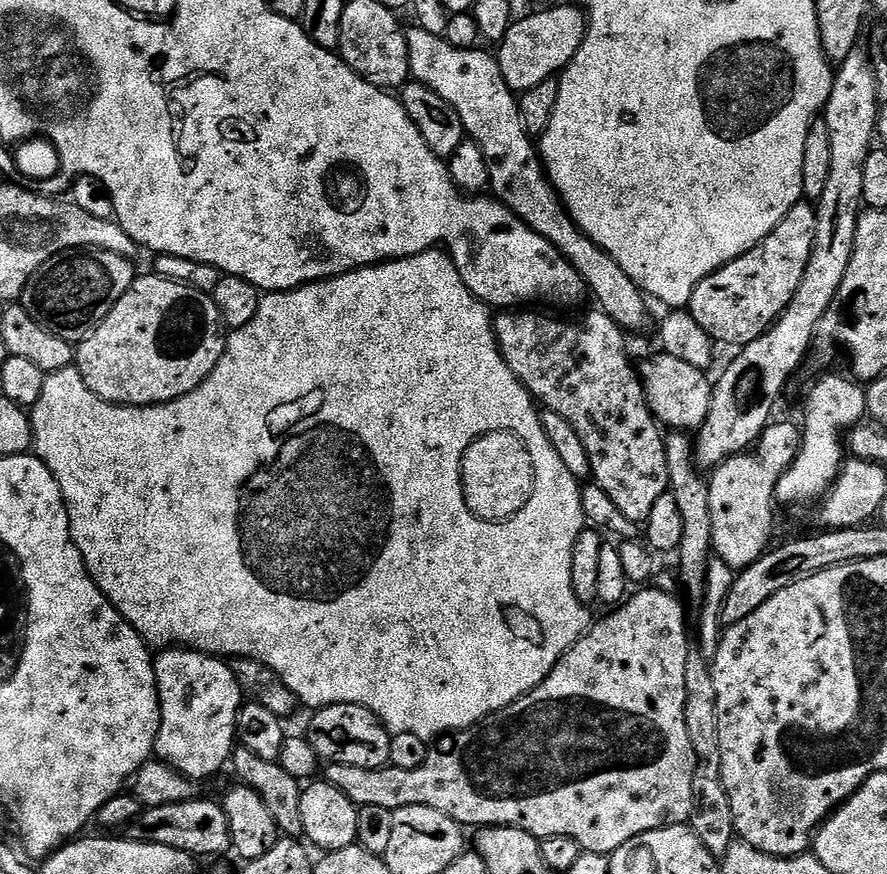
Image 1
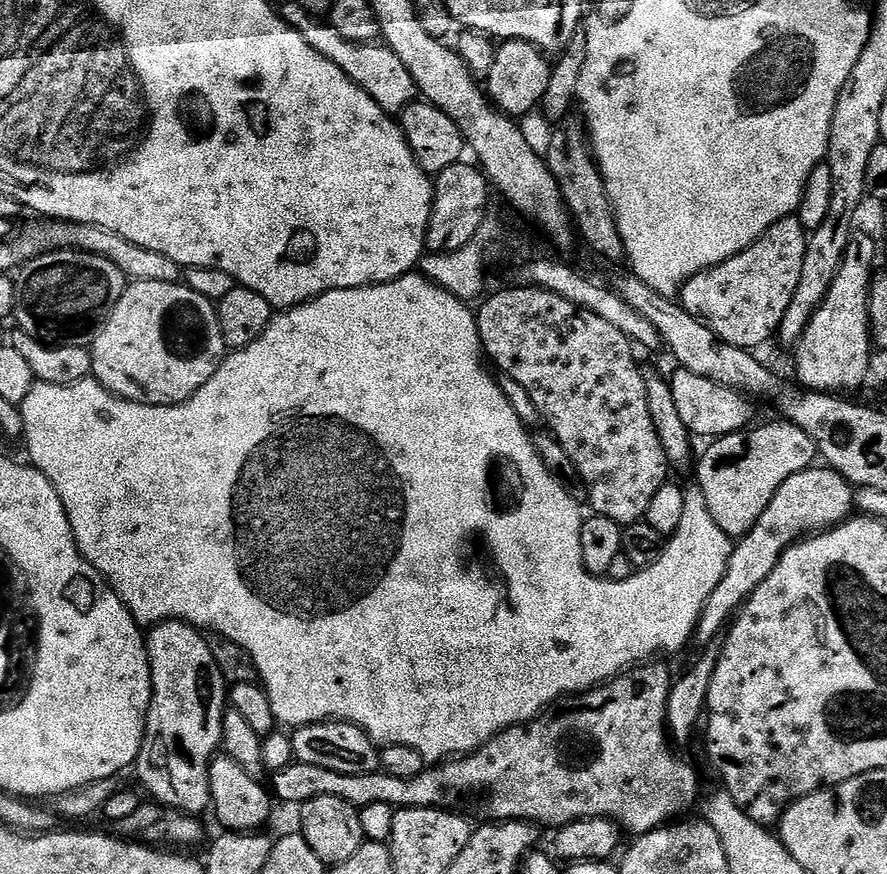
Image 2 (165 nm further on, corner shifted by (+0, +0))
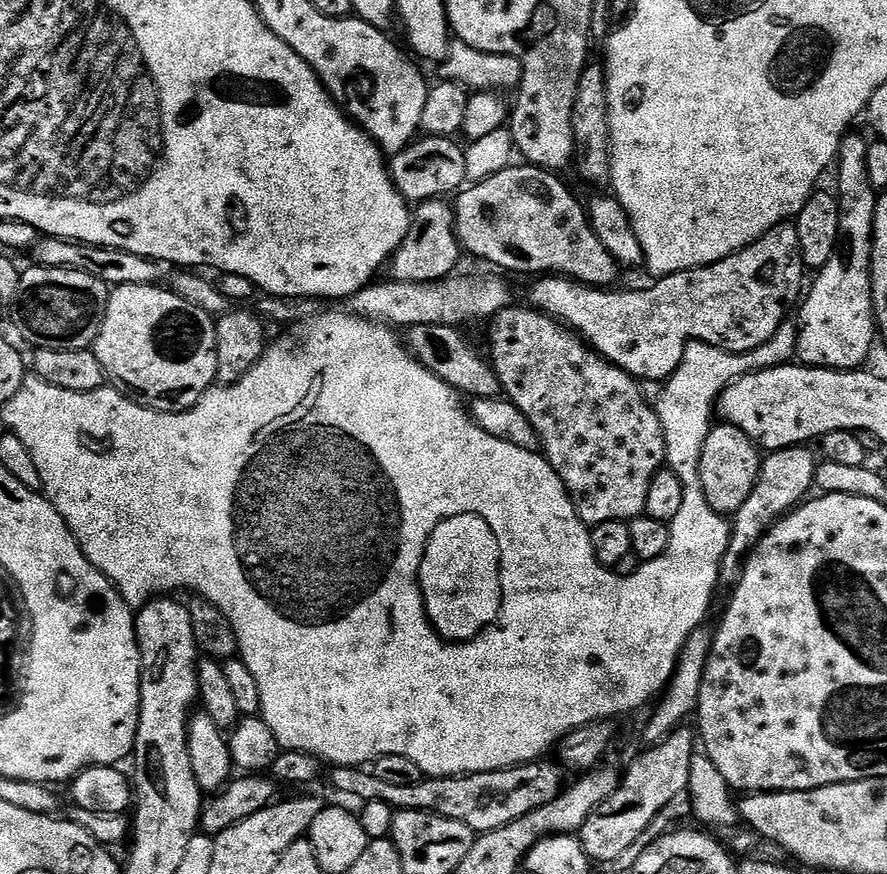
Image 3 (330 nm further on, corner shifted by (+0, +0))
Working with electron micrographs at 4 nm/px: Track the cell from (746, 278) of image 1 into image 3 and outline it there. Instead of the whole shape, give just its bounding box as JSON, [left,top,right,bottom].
[527,222,806,382]

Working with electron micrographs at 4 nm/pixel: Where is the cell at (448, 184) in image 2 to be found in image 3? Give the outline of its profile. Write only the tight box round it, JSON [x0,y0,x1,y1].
[390,199,462,283]

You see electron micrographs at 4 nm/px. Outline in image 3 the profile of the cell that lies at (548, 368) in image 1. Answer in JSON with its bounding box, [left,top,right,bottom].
[490,306,666,526]

